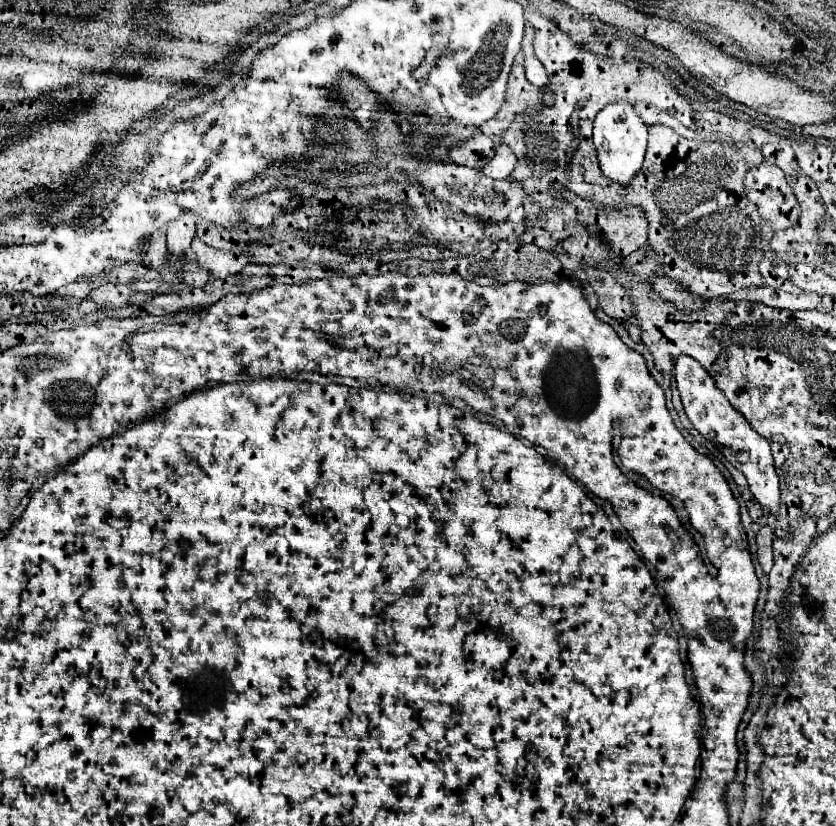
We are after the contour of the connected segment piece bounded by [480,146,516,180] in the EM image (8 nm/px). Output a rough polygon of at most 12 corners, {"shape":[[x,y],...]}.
{"shape":[[500,146],[494,160],[480,172],[506,180],[516,164],[516,156]]}

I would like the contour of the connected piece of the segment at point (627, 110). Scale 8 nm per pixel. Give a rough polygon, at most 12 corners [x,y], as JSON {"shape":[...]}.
{"shape":[[628,102],[600,110],[602,174],[628,184],[642,168],[648,126]]}

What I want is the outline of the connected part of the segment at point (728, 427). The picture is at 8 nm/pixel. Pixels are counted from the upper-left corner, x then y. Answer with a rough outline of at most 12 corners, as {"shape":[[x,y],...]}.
{"shape":[[692,356],[674,364],[682,406],[702,436],[780,510],[770,442],[716,390]]}

